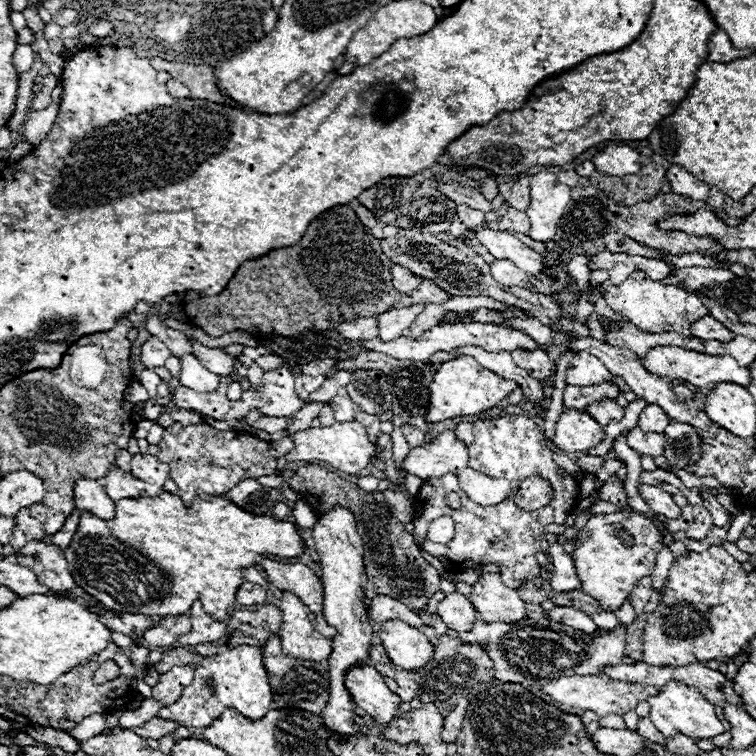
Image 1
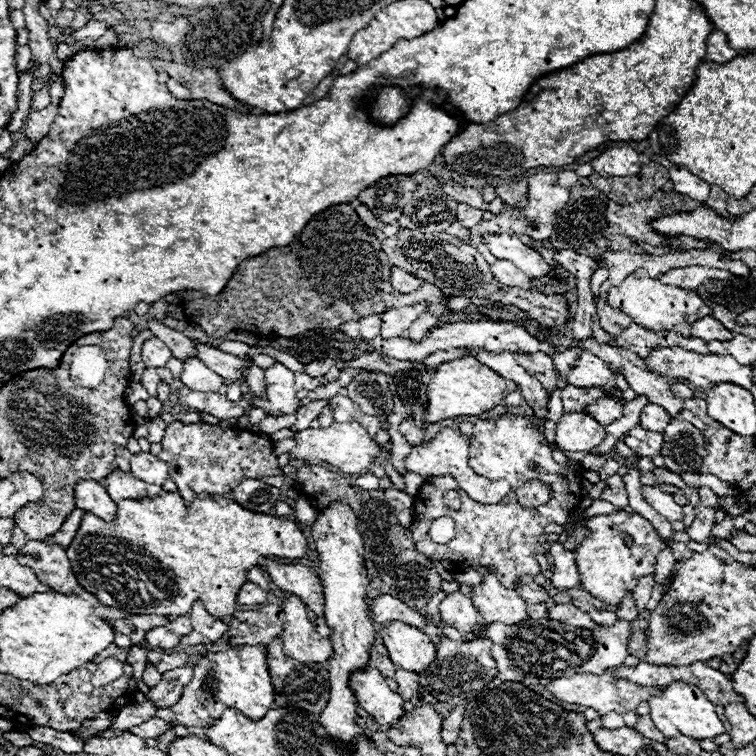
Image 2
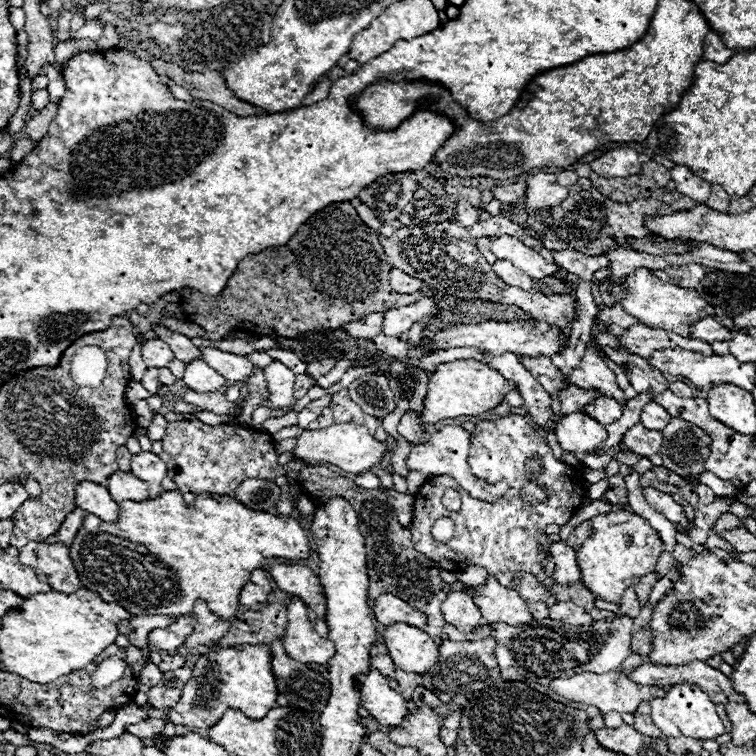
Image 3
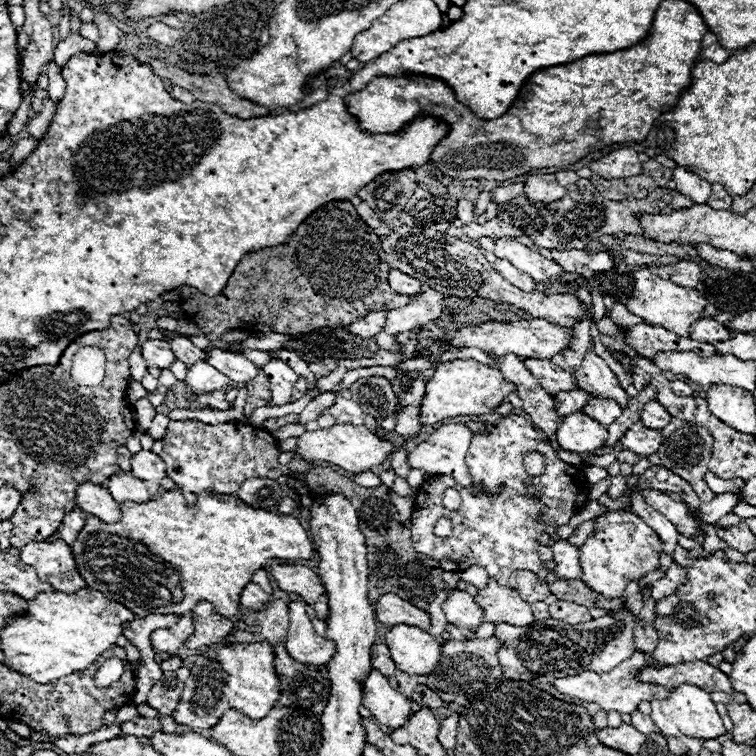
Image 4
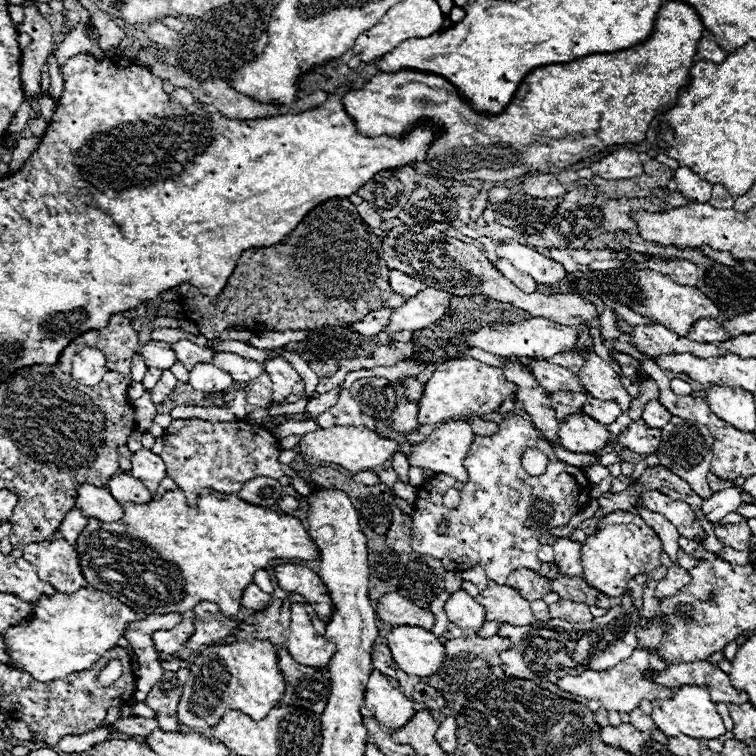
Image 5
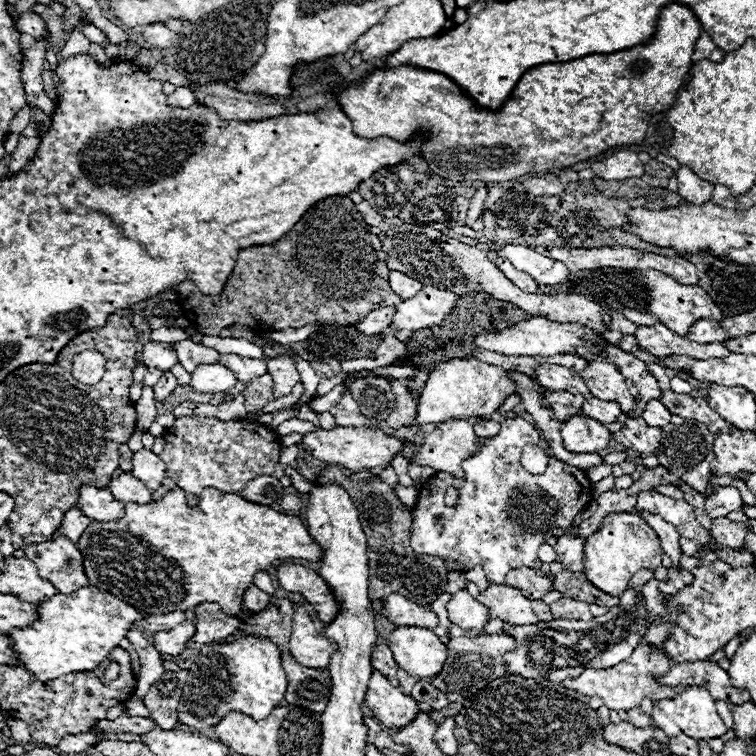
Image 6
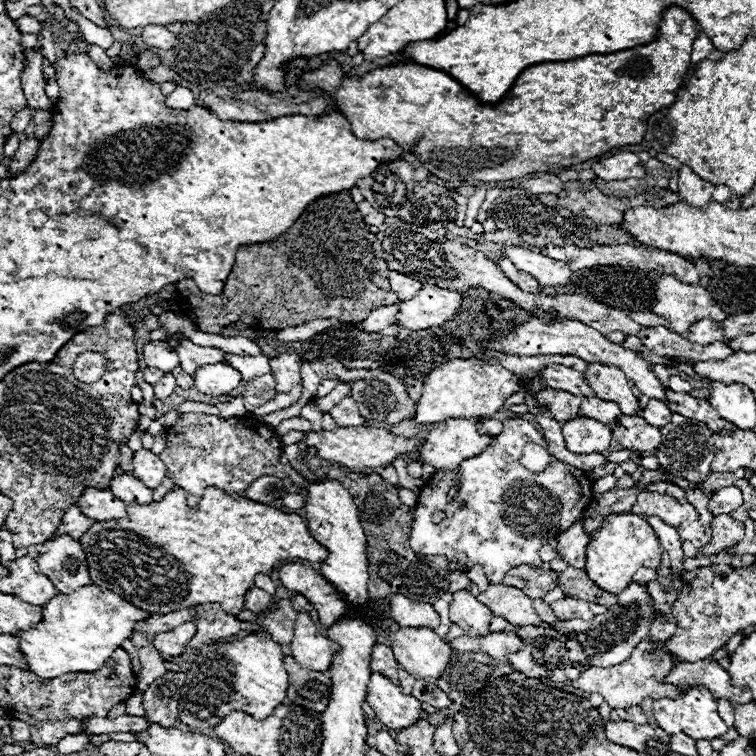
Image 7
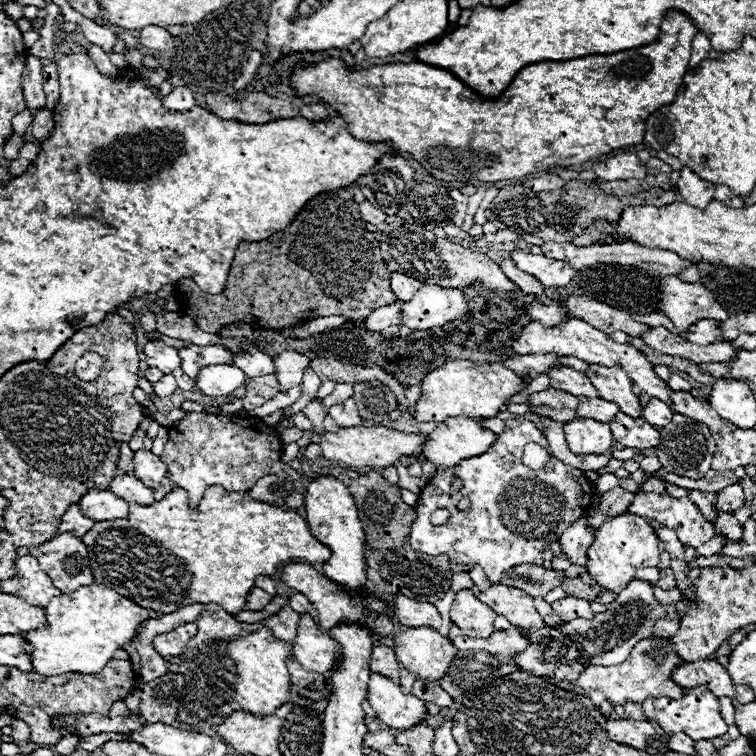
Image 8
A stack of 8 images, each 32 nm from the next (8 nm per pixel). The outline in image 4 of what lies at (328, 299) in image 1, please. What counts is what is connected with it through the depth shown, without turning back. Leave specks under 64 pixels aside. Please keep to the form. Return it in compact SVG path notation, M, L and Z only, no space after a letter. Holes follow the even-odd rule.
M332 200L318 210L314 210L288 238L286 244L264 248L258 252L248 252L238 262L234 274L228 278L226 288L220 296L204 296L194 288L180 288L180 304L186 318L202 328L208 340L218 340L226 330L240 328L250 334L256 332L278 332L278 334L298 334L310 332L324 326L348 326L364 318L372 310L392 310L400 308L412 300L412 296L396 294L388 284L388 264L382 260L384 250L380 238L370 232L362 222L350 200Z

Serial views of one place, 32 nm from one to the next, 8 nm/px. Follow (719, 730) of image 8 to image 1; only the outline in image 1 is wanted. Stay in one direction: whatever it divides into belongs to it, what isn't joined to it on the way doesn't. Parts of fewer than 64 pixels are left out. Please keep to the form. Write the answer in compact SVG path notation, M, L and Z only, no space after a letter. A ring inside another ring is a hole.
M668 682L658 696L648 698L650 704L650 720L660 730L666 738L674 734L684 734L690 738L714 738L724 732L722 722L718 720L714 706L694 688L694 686L684 686L680 682Z

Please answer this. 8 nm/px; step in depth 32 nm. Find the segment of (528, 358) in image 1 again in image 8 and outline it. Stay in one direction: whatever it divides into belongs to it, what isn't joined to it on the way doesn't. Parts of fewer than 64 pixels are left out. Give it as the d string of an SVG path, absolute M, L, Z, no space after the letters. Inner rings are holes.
M560 366L550 372L550 386L556 390L564 390L568 394L578 394L578 396L586 396L586 398L598 396L598 390L592 386L588 376L582 372L576 372L568 366Z

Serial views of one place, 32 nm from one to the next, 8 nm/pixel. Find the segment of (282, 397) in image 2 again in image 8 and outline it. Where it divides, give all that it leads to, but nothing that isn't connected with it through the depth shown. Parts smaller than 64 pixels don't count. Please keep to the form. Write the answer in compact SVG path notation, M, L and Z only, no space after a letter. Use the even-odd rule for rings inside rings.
M284 350L274 358L274 362L278 366L276 378L280 384L280 390L284 392L284 390L292 388L294 384L302 382L304 370L310 366L312 360L300 352L296 352L296 350Z

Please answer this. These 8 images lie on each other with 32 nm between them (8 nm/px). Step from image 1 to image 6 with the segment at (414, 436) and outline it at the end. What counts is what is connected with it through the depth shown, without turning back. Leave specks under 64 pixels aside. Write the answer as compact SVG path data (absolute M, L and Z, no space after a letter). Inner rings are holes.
M382 376L390 382L392 386L392 392L396 394L396 408L394 408L394 414L390 414L386 418L388 426L392 428L400 428L402 424L416 424L414 418L416 418L416 400L410 398L408 394L408 388L404 386L402 380L398 378L388 378L388 376Z

